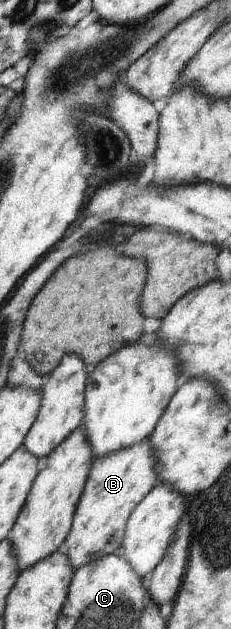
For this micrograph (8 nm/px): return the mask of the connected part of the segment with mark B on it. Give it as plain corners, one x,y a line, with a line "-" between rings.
149,439
94,461
89,482
73,520
73,529
62,547
75,570
120,551
130,516
158,482
160,478

